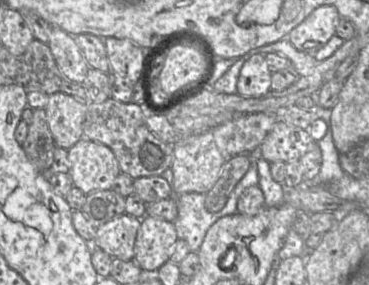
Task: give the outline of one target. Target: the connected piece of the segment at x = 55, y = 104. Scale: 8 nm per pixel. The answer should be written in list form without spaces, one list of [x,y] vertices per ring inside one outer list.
[[[57,92],[49,95],[47,122],[57,147],[69,149],[83,138],[88,104],[76,97]]]

